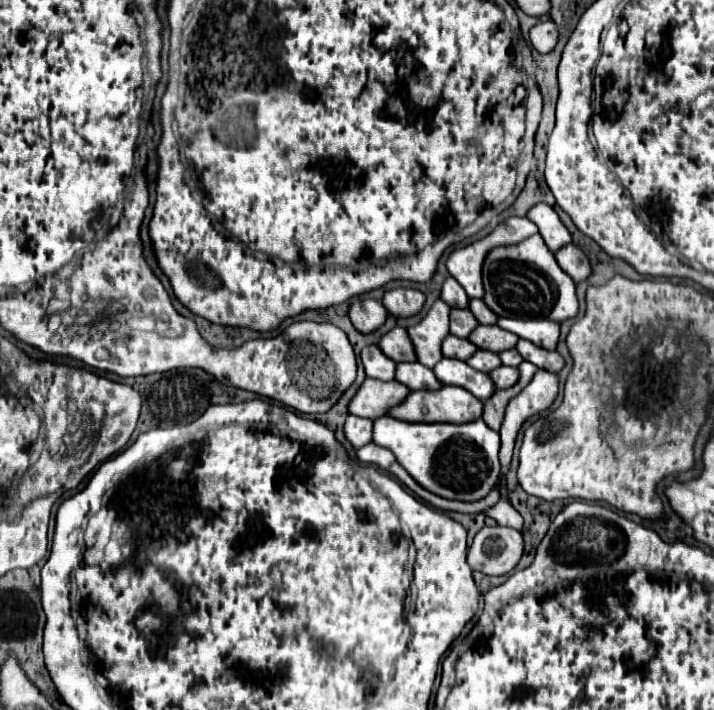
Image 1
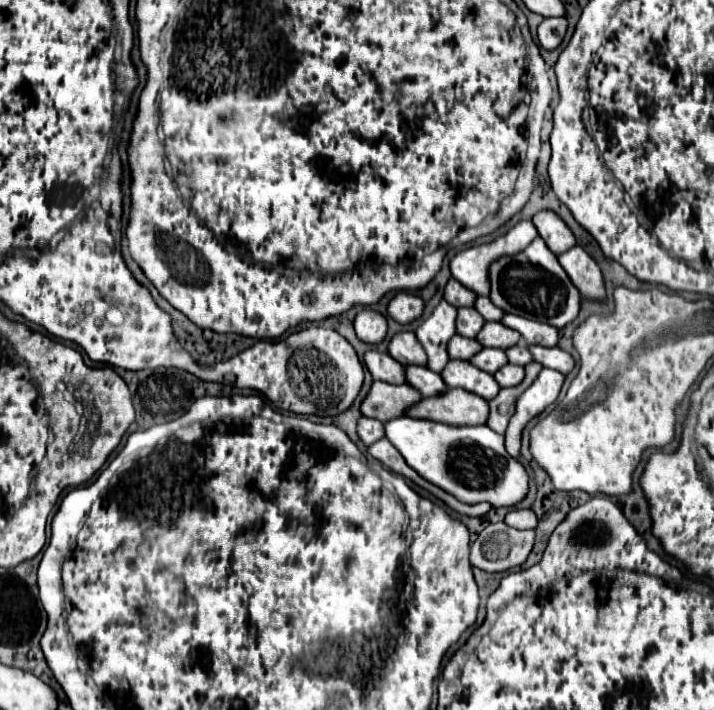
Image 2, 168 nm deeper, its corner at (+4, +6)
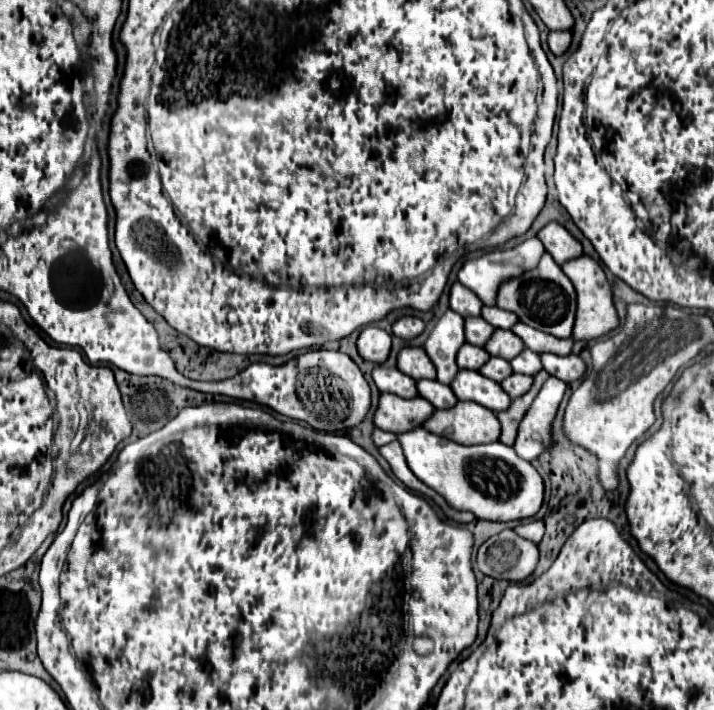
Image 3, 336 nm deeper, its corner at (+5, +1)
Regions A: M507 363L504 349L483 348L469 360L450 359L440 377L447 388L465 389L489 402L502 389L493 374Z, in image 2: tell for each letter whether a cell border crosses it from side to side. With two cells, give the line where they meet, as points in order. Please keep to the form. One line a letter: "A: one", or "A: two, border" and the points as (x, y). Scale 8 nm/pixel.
A: two, border (468, 361), (480, 368), (492, 374)

